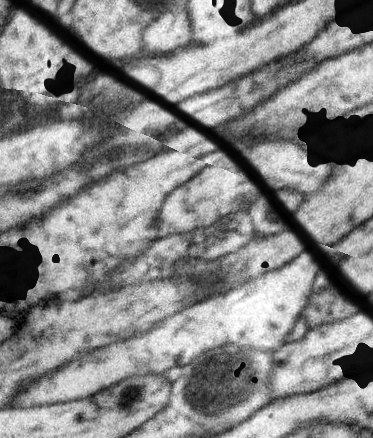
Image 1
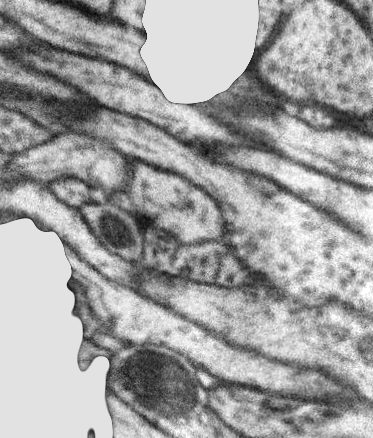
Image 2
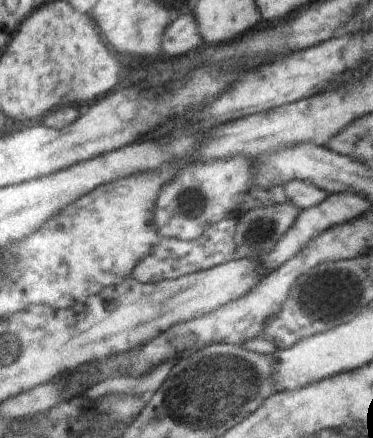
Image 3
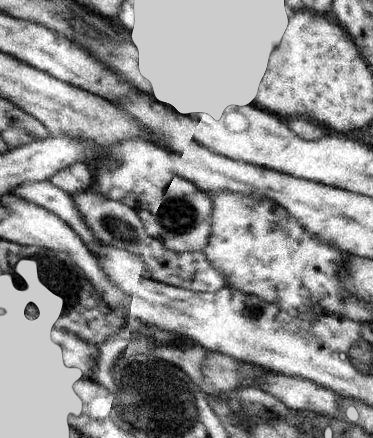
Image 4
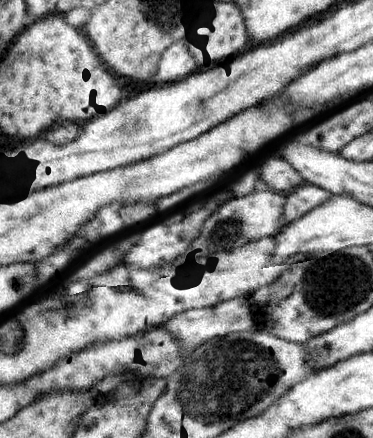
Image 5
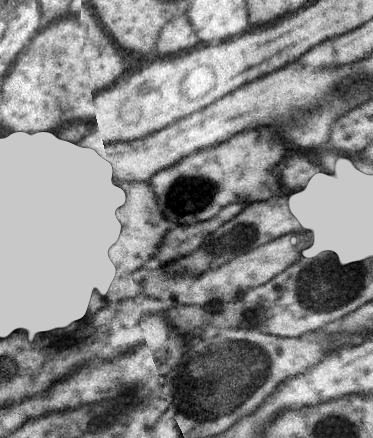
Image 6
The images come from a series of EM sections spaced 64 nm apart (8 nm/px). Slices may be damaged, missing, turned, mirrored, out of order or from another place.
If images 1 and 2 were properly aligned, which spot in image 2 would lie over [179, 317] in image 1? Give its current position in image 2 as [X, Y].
[207, 327]

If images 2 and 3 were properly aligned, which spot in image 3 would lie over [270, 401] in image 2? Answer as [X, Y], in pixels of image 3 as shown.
[91, 398]

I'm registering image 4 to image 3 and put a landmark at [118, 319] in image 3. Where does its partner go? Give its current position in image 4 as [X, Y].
[247, 328]

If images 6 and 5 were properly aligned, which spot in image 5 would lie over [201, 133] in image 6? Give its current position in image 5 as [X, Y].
[209, 159]

